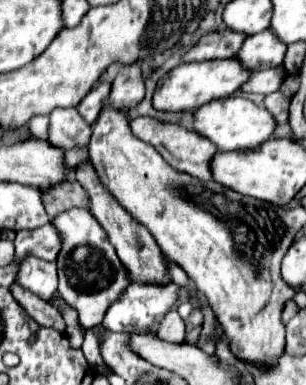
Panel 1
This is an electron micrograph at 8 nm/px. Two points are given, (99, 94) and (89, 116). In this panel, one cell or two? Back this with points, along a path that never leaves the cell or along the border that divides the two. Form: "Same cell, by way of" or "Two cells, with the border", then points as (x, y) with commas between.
Same cell, by way of (90, 115)

